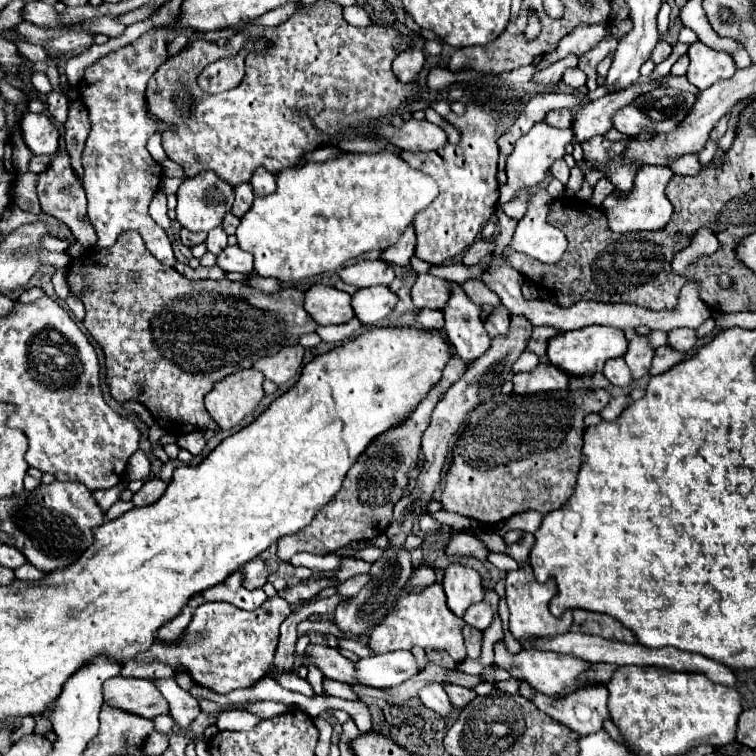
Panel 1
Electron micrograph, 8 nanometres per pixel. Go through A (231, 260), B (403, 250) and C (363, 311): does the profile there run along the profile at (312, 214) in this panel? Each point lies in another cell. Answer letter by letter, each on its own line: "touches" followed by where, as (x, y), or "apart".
A: touches (249, 253)
B: touches (398, 239)
C: apart

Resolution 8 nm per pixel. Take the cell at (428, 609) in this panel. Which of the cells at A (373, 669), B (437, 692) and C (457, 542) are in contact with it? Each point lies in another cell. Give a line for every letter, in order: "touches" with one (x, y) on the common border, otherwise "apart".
A: touches (393, 651)
B: apart
C: apart

